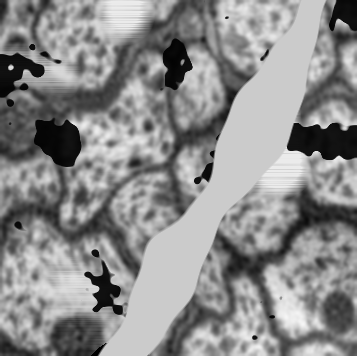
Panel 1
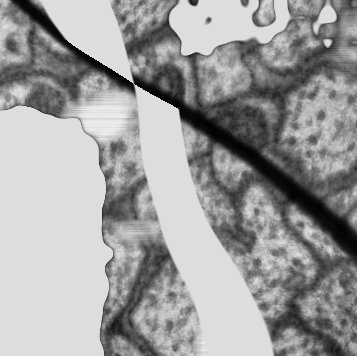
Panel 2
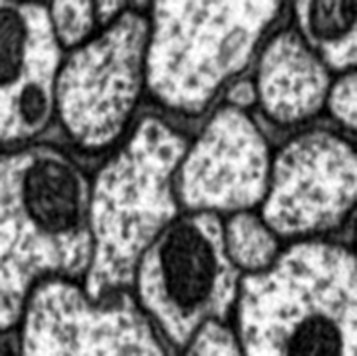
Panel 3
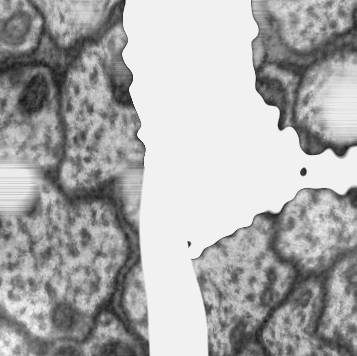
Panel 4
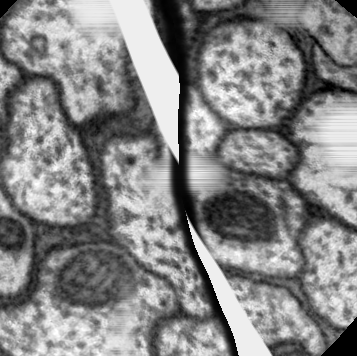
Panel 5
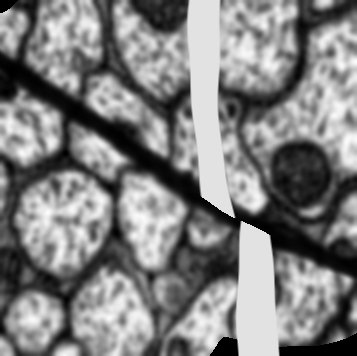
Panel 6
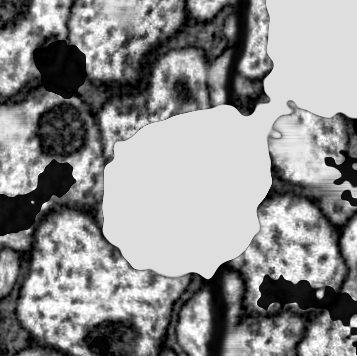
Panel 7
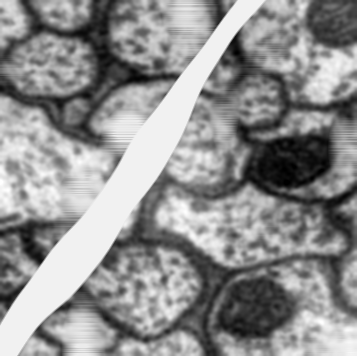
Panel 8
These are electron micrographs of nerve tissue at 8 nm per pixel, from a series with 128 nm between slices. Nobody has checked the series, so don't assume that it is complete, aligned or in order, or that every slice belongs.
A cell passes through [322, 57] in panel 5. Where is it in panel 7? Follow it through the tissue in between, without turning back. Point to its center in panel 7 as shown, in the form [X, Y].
[339, 205]

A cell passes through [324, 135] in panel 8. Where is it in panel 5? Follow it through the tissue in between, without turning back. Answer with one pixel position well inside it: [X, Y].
[249, 221]

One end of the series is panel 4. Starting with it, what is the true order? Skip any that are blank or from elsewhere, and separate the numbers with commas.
4, 2, 7, 1, 6, 5, 3, 8

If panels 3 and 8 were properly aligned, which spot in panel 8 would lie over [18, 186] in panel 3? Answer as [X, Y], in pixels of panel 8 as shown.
[233, 344]

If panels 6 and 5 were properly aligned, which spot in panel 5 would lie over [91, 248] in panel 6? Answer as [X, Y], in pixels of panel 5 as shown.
[201, 53]

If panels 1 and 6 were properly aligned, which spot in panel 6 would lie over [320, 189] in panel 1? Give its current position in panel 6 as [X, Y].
[74, 197]

